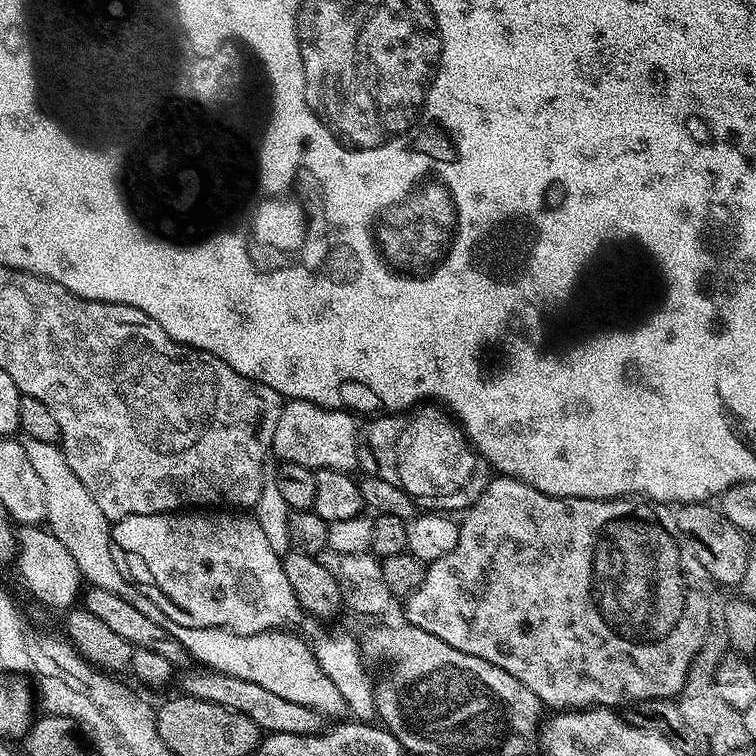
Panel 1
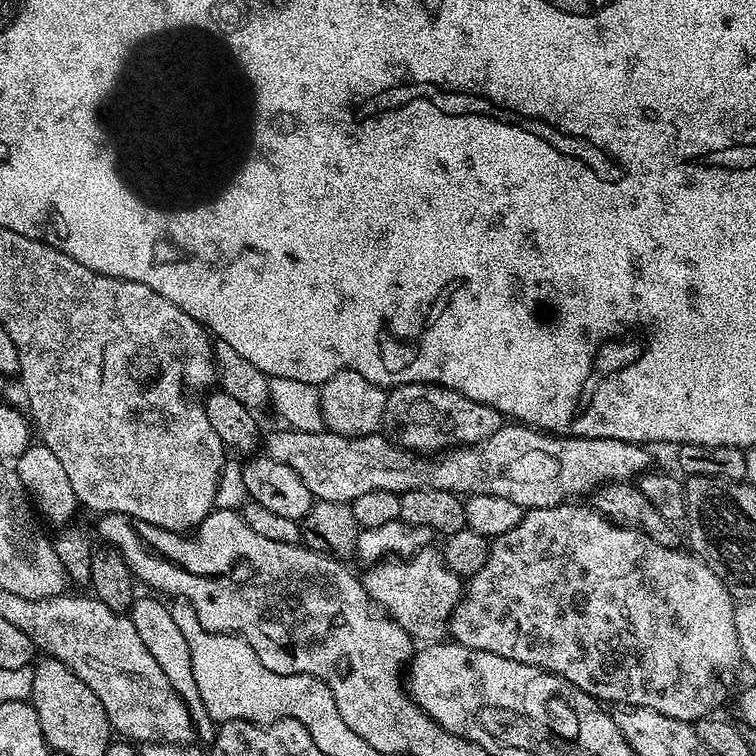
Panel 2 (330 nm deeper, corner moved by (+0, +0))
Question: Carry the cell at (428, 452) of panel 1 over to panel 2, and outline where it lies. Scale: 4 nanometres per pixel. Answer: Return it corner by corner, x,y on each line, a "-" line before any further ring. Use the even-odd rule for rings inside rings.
397,384
388,392
382,428
407,451
439,454
457,446
481,444
505,423
505,416
498,410
443,388
441,384

